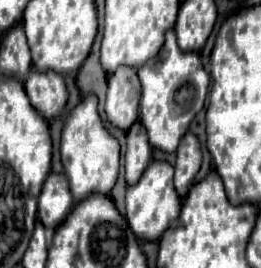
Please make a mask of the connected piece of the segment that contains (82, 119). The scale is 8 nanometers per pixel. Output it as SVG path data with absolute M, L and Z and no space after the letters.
M91 94L83 98L71 116L65 122L61 134L61 162L65 168L65 176L69 180L69 188L75 204L85 200L91 194L109 196L117 176L119 176L119 142L107 132L97 112L97 98Z

